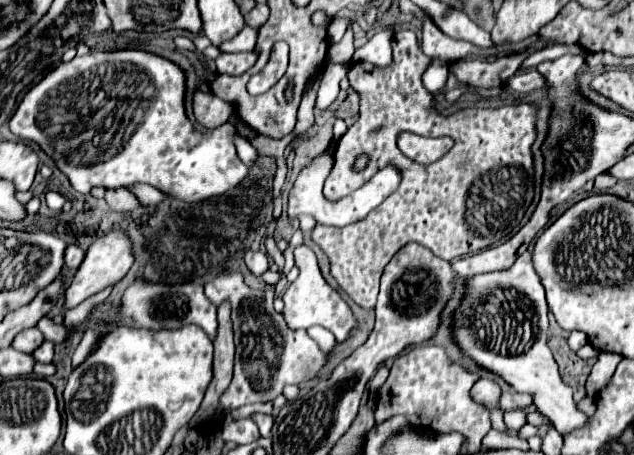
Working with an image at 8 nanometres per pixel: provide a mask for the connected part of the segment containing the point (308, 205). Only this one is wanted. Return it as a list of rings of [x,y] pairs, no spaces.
[[[333,140],[327,149],[319,154],[313,164],[309,164],[307,168],[303,168],[303,172],[299,174],[299,178],[295,180],[291,192],[289,192],[289,216],[297,216],[301,212],[307,212],[311,214],[317,223],[321,223],[327,226],[344,227],[348,224],[357,222],[364,219],[368,213],[377,208],[385,196],[389,196],[389,192],[393,192],[393,188],[399,184],[399,172],[395,172],[395,168],[383,168],[381,172],[377,172],[377,176],[373,176],[373,180],[369,180],[369,184],[363,184],[357,192],[345,196],[345,200],[341,202],[329,202],[325,196],[323,196],[323,182],[325,178],[329,176],[333,166],[334,158],[331,156],[331,149],[335,146]]]

